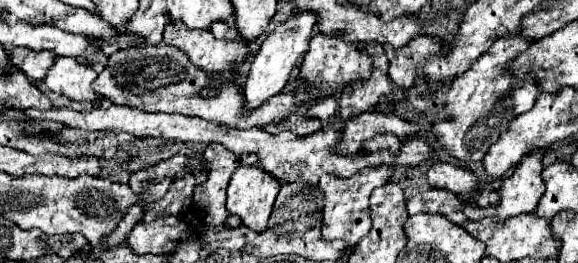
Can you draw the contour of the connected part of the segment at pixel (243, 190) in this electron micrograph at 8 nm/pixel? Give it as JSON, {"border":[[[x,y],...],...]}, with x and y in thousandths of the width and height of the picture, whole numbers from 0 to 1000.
{"border":[[[415,631],[408,639],[408,654],[398,677],[394,700],[394,806],[415,821],[415,837],[439,882],[446,875],[460,875],[464,859],[464,829],[474,783],[474,760],[484,730],[484,692],[460,646],[446,639],[446,631]]]}

